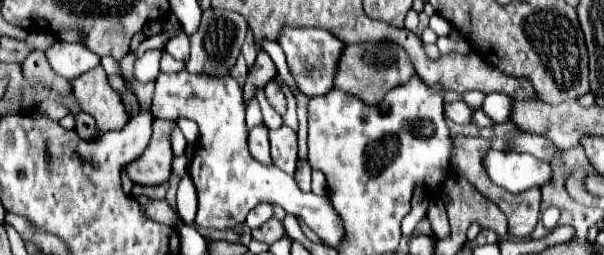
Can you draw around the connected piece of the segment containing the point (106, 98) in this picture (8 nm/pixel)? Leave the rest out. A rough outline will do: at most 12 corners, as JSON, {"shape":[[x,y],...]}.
{"shape":[[102,66],[72,82],[80,110],[100,134],[128,124],[122,94]]}

